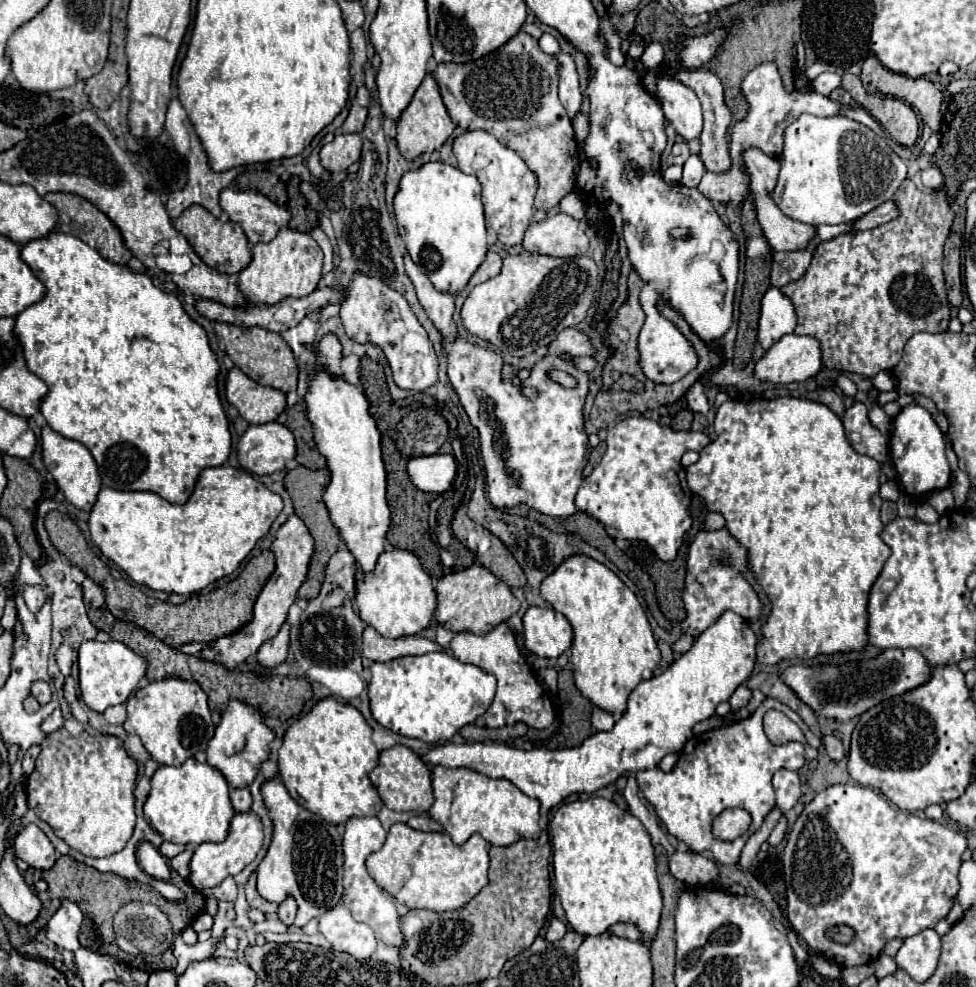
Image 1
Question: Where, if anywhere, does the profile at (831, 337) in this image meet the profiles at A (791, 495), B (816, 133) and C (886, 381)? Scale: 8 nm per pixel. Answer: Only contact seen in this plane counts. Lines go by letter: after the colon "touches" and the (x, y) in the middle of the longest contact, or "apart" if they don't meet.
A: apart
B: touches (898, 188)
C: touches (880, 372)

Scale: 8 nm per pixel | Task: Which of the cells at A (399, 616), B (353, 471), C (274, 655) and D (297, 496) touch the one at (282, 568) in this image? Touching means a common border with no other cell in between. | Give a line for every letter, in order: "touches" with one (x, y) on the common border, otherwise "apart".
A: apart
B: apart
C: touches (269, 639)
D: touches (313, 548)

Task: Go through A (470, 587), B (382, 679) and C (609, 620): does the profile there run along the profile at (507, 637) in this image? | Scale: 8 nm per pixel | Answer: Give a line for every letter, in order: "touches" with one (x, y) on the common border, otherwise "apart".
A: touches (480, 634)
B: touches (483, 670)
C: apart

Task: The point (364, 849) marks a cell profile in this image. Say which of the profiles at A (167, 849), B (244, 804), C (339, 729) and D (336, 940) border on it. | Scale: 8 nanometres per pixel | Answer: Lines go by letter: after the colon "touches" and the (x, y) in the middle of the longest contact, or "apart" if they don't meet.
A: apart
B: apart
C: touches (358, 816)
D: touches (360, 921)

